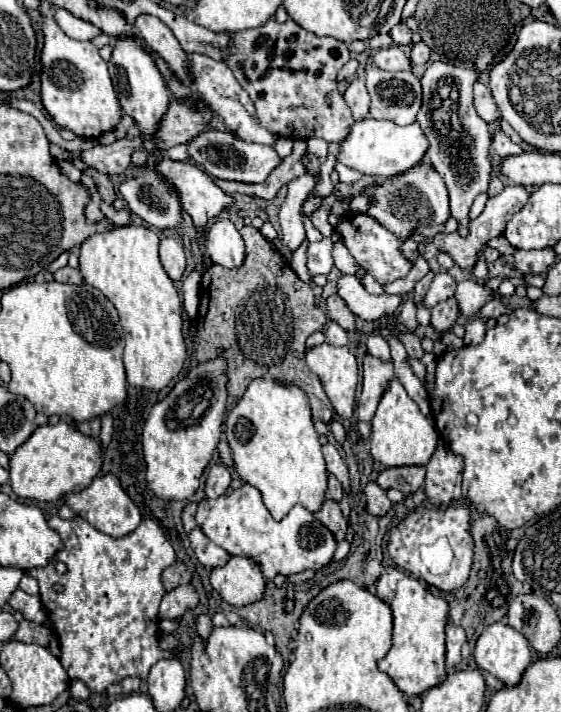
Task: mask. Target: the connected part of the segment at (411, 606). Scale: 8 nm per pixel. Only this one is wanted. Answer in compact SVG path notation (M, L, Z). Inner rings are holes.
M386 567L376 583L376 595L392 607L394 615L394 639L388 655L378 663L380 671L388 673L396 687L408 695L422 695L434 685L446 679L444 669L444 627L448 619L448 603L442 597L434 597L428 587L396 567Z

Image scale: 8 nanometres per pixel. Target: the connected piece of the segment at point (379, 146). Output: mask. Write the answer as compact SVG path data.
M366 117L362 121L356 121L348 129L348 135L340 143L340 151L336 159L346 167L360 171L362 175L392 177L418 165L418 161L422 161L422 157L426 155L426 145L428 145L426 135L422 133L418 123L400 127L392 121L378 121L378 119Z

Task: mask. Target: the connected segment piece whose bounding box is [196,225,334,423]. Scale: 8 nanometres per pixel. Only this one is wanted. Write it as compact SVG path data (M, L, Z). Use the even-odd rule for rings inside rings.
M244 225L240 233L246 241L244 265L230 271L220 265L212 265L202 275L204 285L200 287L200 309L196 321L196 357L200 361L208 361L216 357L218 347L222 347L228 361L228 393L232 397L240 399L248 383L256 377L292 383L304 389L310 397L314 419L330 423L334 409L318 377L306 367L304 361L306 339L324 327L326 315L318 309L310 285L296 277L286 259L258 229Z

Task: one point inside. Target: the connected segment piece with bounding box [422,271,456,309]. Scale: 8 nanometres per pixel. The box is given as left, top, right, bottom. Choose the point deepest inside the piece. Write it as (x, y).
(443, 286)

